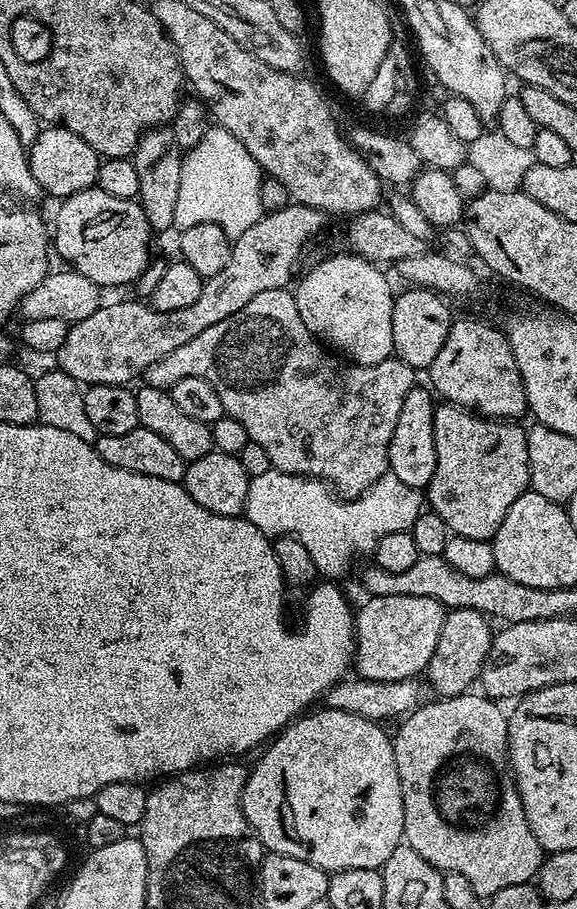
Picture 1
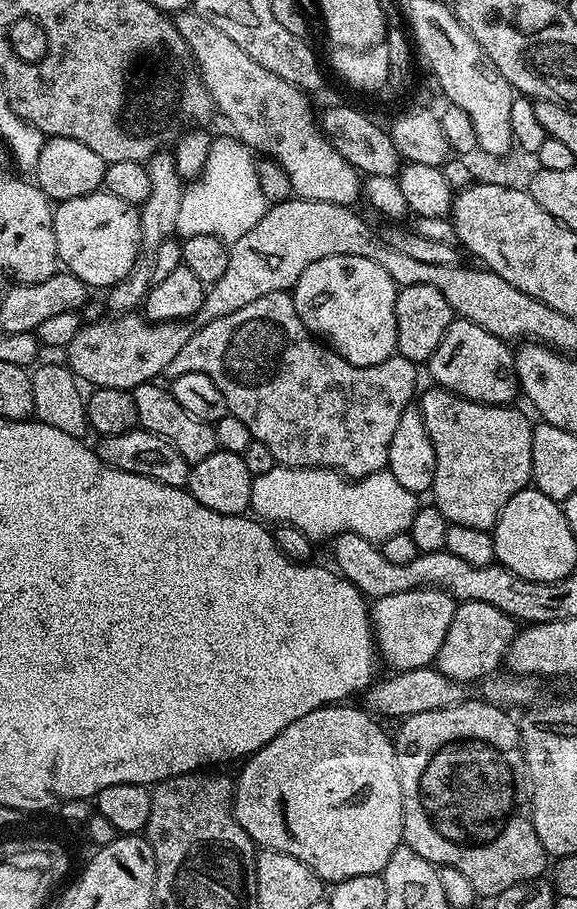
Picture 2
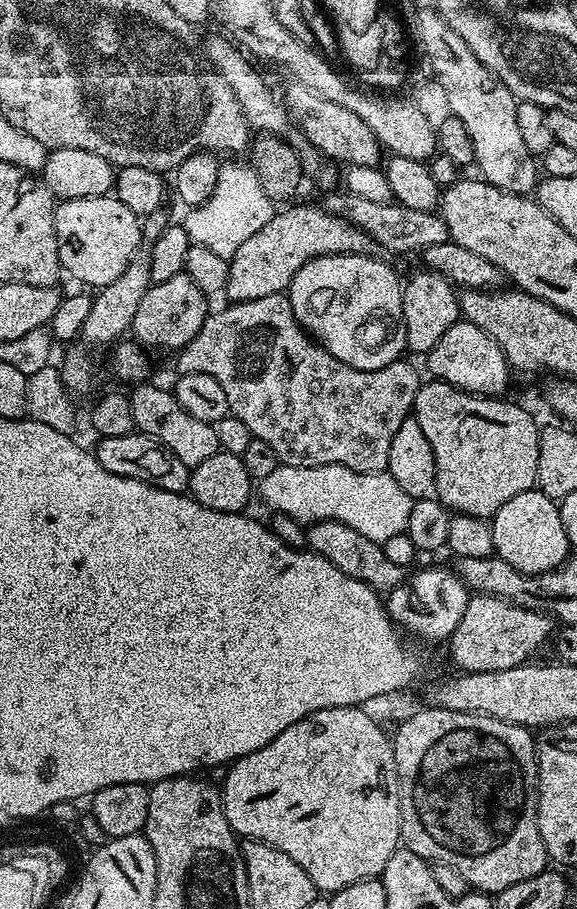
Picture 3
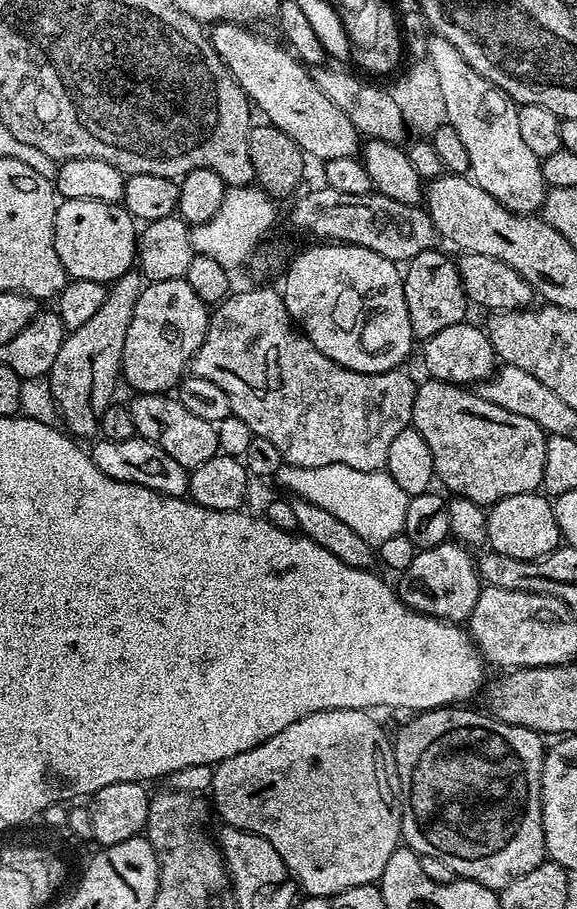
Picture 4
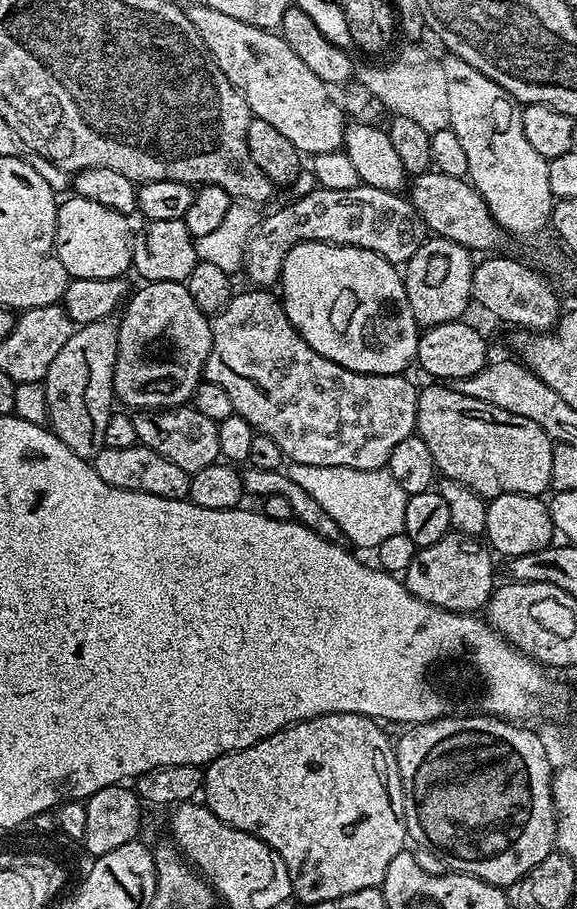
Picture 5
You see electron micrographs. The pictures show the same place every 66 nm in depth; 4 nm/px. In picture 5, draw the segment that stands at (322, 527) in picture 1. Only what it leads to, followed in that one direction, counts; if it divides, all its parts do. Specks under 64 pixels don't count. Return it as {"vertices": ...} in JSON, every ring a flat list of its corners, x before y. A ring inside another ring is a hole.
{"vertices":[[289,463,286,471,298,486,302,486,302,490,306,490,306,494,310,494,310,498,314,498,314,502,318,502,318,506,322,506,322,510,326,510,326,514,330,514,330,518,334,518,334,522,338,522,340,535,349,545,374,550,386,542,386,538,404,531,409,495,398,486,398,482,394,482,388,471,294,463]]}

